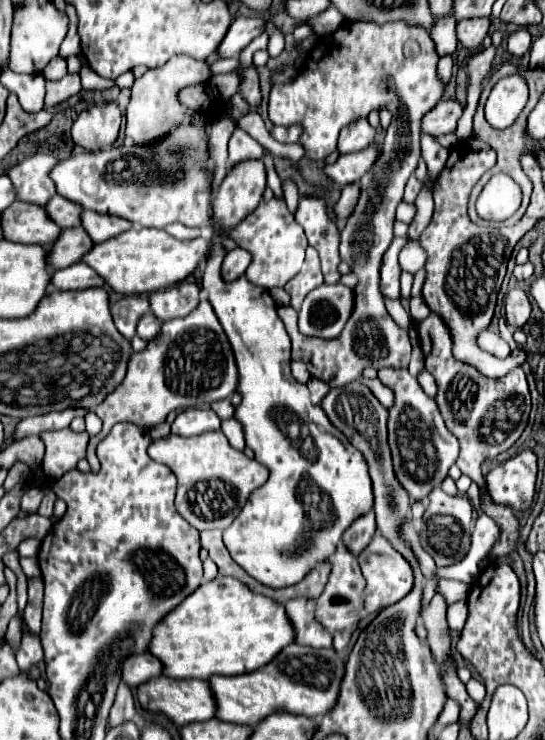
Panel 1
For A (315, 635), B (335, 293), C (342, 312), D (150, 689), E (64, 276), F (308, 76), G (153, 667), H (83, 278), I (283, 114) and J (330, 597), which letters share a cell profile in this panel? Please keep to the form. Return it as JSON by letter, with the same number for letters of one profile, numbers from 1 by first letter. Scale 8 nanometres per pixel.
{"A":1,"B":2,"C":2,"D":3,"E":4,"F":5,"G":6,"H":4,"I":5,"J":7}

